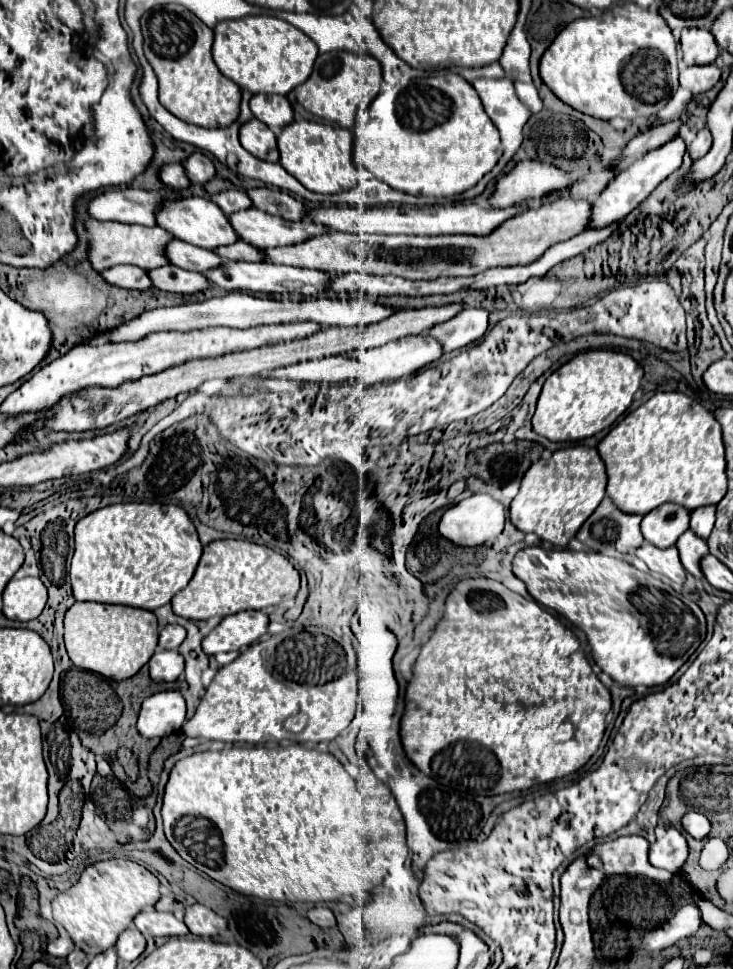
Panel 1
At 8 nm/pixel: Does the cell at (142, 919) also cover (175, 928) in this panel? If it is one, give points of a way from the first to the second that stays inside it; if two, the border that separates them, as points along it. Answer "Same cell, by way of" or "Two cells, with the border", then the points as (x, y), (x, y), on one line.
Same cell, by way of (172, 930)

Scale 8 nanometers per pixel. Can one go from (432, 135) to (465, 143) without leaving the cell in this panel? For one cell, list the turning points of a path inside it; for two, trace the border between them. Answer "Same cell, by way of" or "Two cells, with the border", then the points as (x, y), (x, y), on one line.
Same cell, by way of (449, 136)

